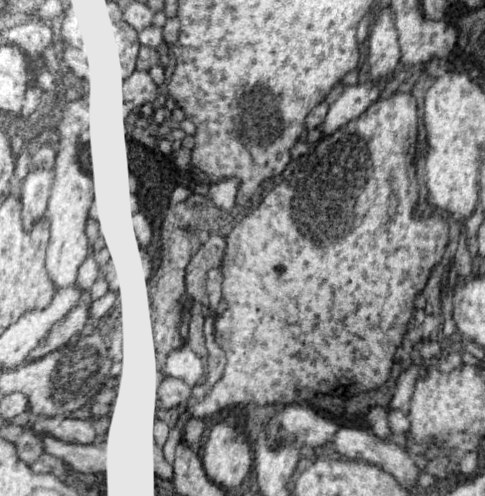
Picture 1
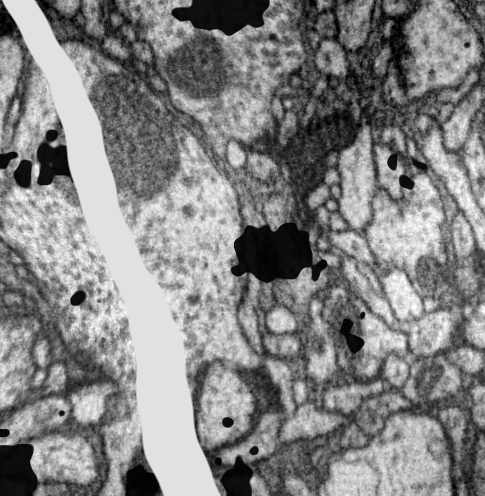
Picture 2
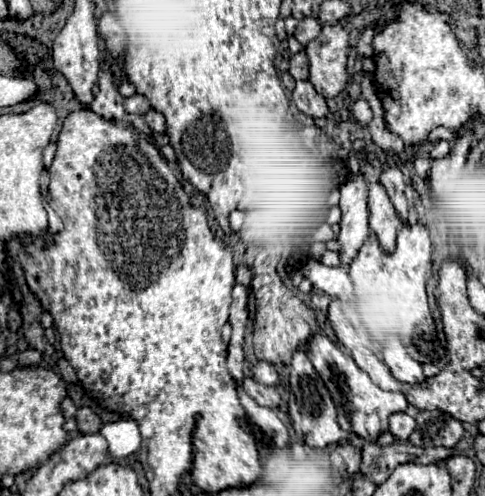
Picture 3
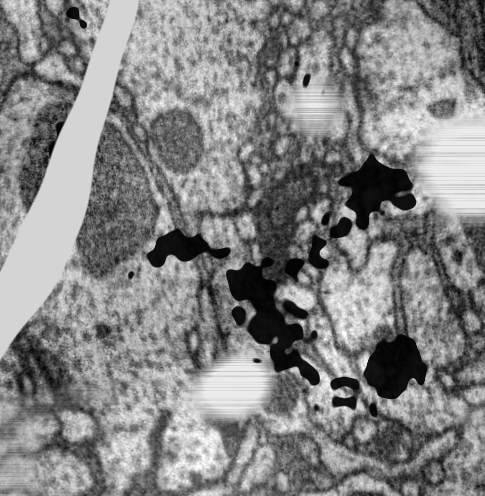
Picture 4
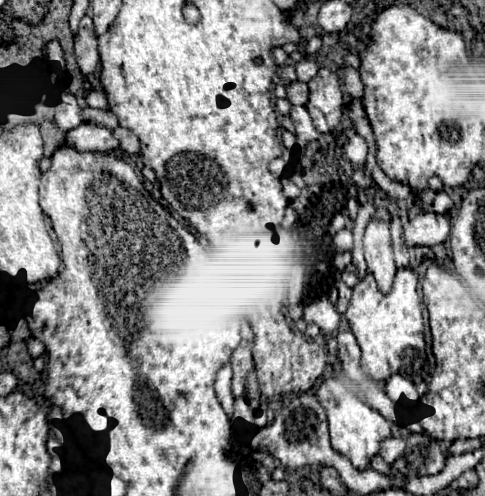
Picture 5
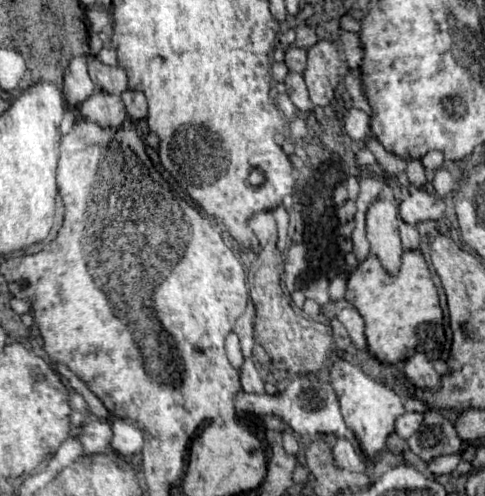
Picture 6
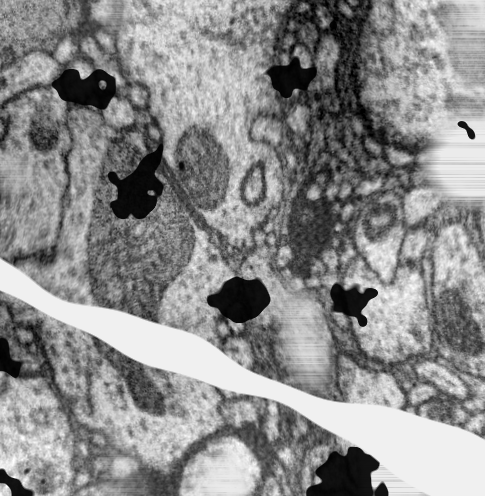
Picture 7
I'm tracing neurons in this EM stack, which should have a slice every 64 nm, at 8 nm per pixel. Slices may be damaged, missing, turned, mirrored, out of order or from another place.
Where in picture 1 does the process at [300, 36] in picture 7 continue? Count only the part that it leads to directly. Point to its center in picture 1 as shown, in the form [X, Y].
[148, 57]

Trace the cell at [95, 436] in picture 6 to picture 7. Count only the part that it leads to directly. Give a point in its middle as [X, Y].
[99, 464]

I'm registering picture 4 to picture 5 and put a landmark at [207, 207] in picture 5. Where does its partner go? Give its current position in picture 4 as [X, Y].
[182, 177]

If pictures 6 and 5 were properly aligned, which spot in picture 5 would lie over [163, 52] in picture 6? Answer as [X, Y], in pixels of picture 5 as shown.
[150, 89]

